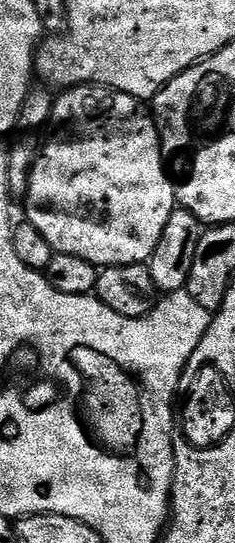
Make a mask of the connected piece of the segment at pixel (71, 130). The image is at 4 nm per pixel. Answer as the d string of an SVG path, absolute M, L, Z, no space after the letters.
M84 85L64 90L56 98L55 109L51 112L51 123L53 130L50 132L51 140L42 144L39 159L33 165L25 202L27 202L26 222L31 223L45 241L55 252L60 255L72 255L81 257L81 261L89 261L94 267L120 267L121 265L137 265L147 263L152 253L157 249L161 241L161 233L165 233L165 225L169 225L169 217L177 209L175 202L175 185L171 181L163 150L159 144L159 131L155 128L155 121L150 110L147 111L142 102L134 99L132 95L126 95L120 91L112 91L109 87L102 85Z

